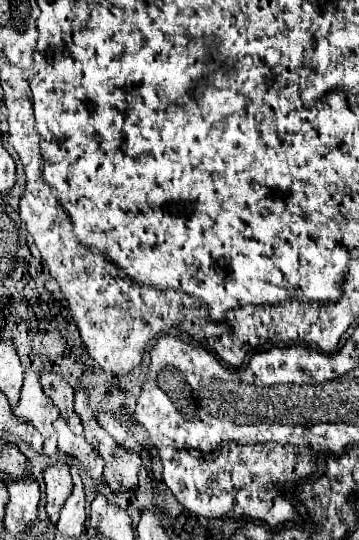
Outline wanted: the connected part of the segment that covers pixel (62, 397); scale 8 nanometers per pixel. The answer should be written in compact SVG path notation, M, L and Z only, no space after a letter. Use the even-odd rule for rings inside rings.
M43 372L41 384L47 398L51 398L53 404L57 404L61 414L67 418L69 428L75 434L83 434L83 424L77 418L77 412L73 410L73 388L67 384L67 380L63 376L57 376L55 372Z

